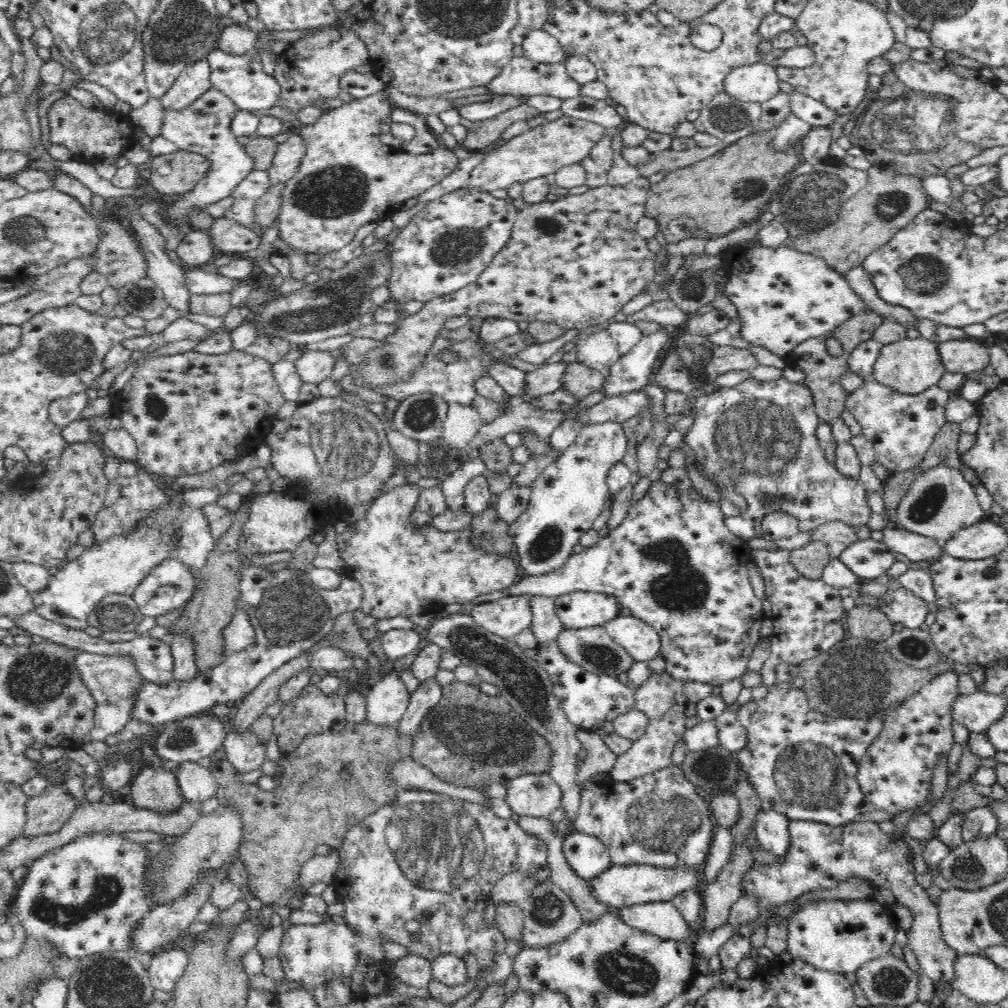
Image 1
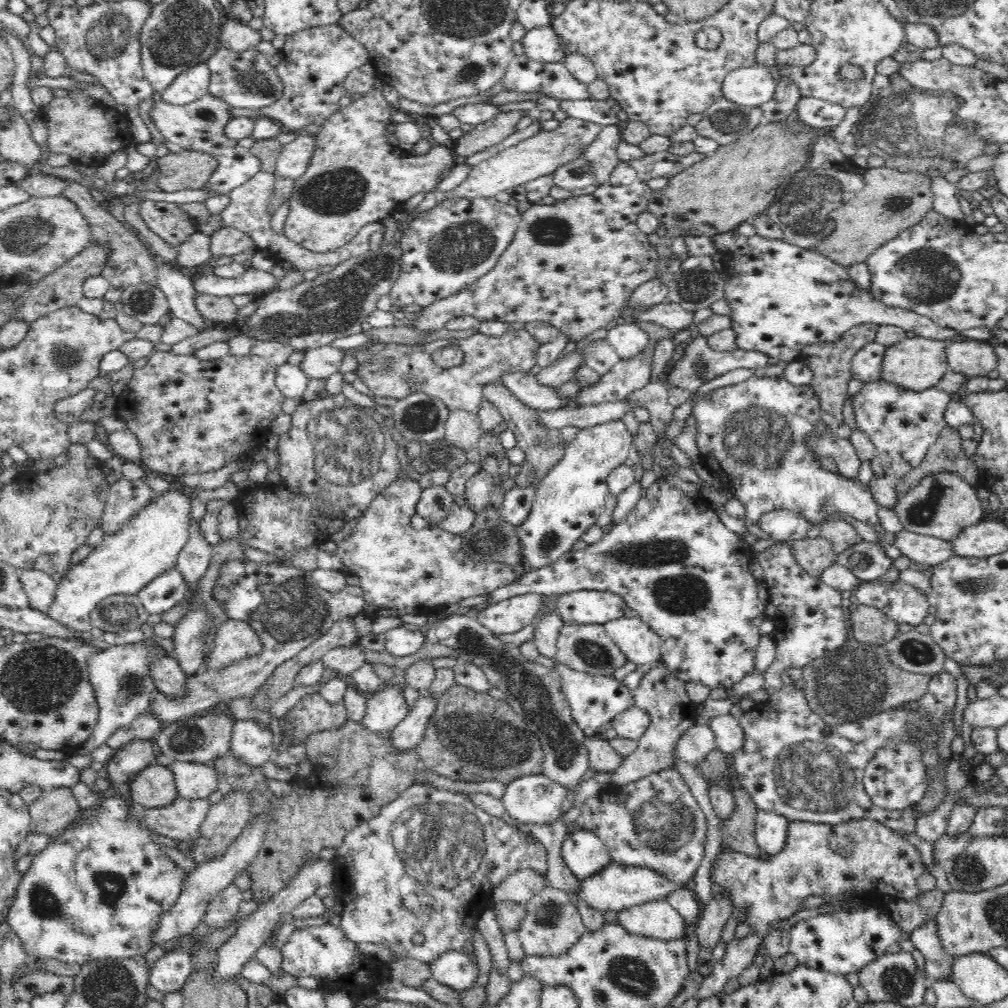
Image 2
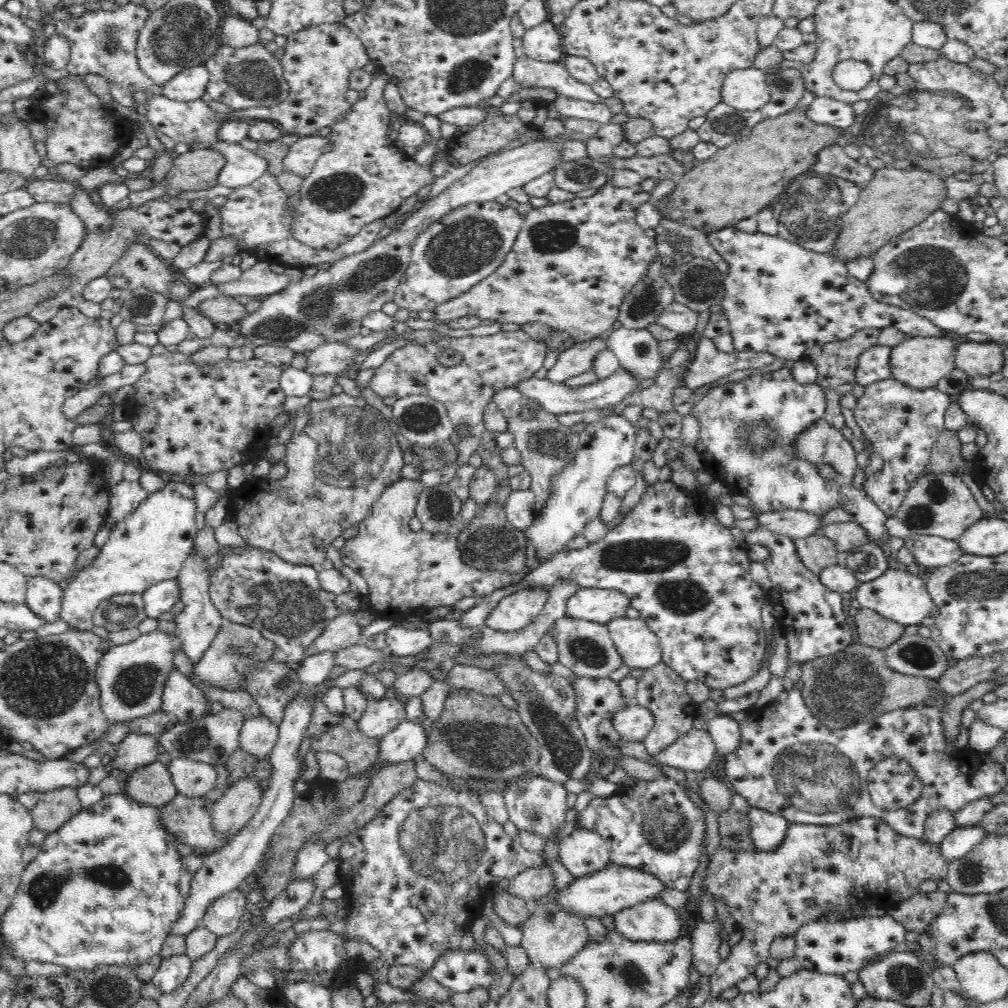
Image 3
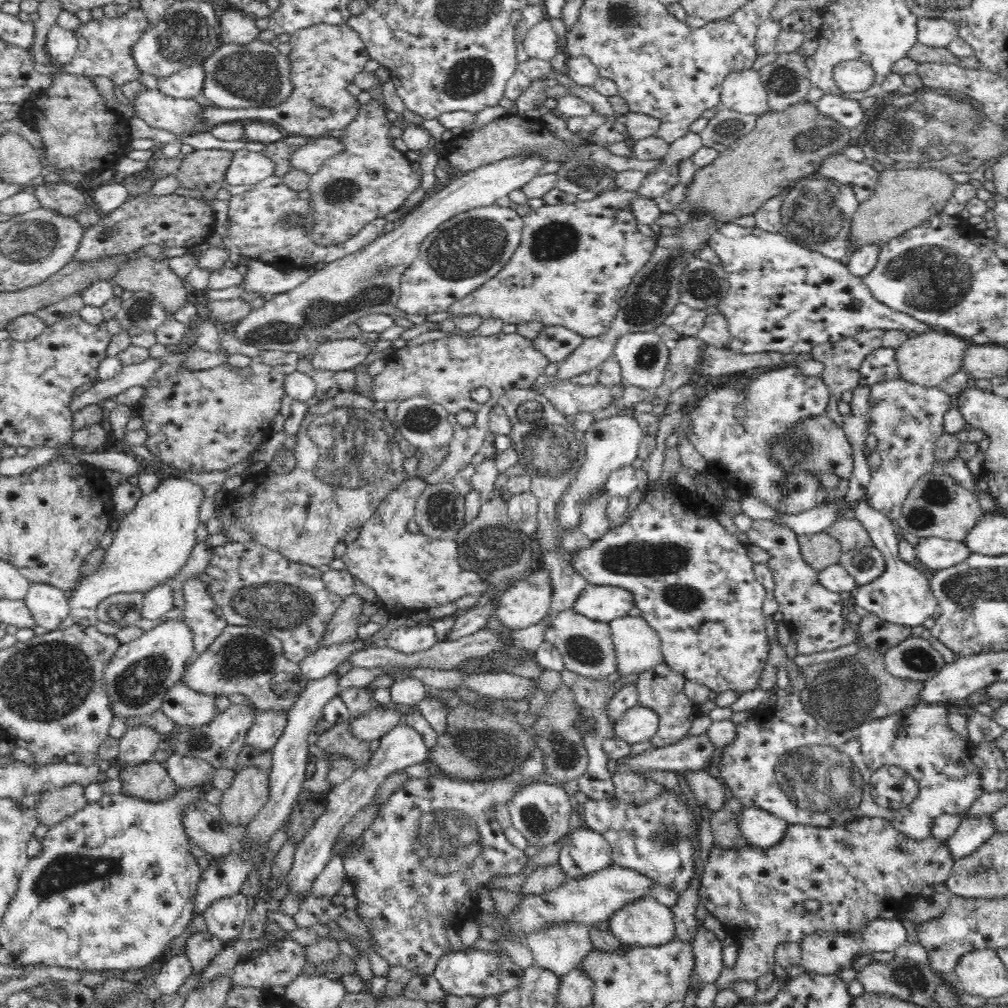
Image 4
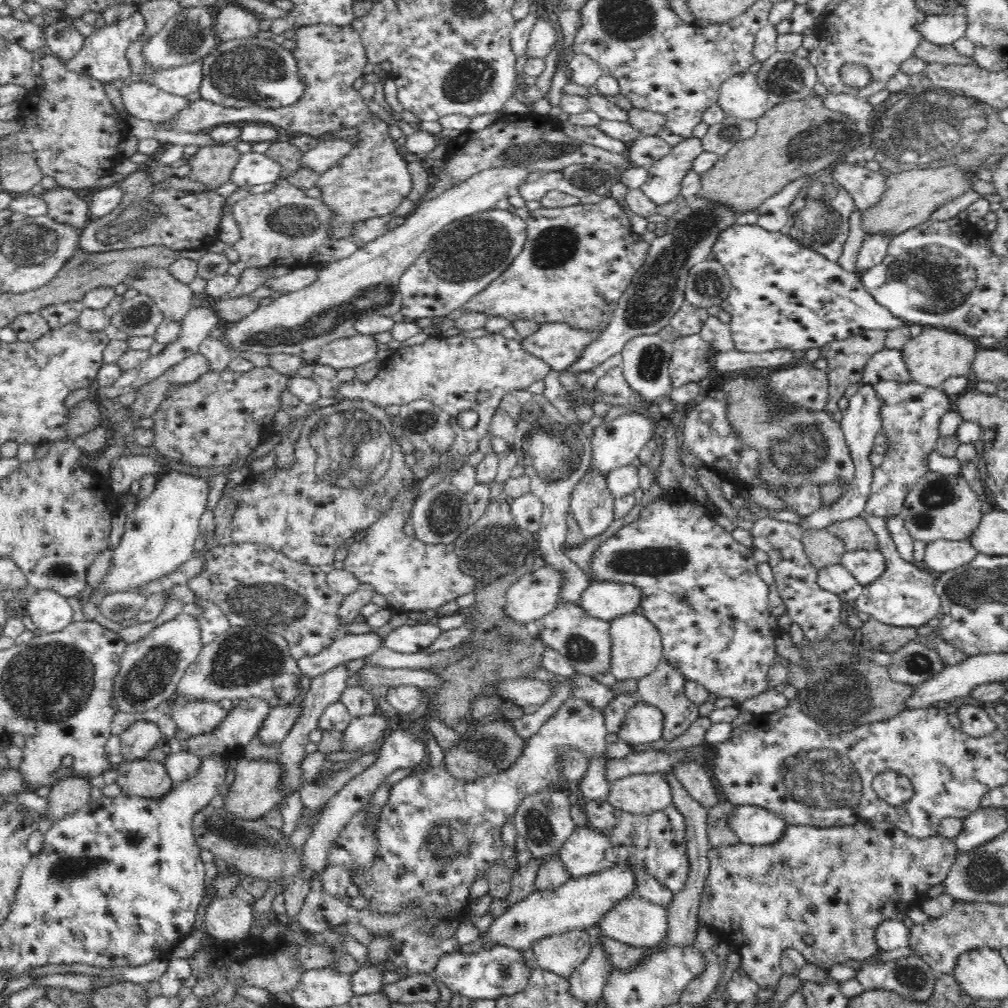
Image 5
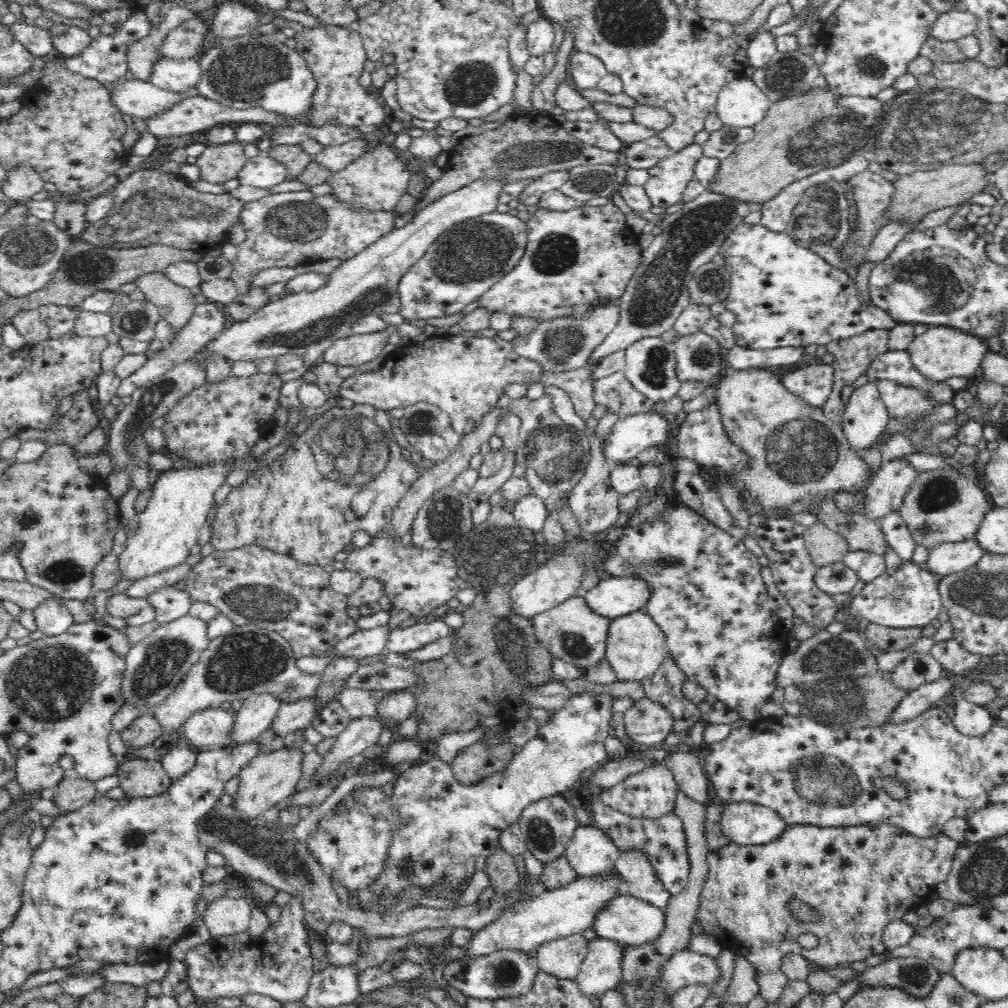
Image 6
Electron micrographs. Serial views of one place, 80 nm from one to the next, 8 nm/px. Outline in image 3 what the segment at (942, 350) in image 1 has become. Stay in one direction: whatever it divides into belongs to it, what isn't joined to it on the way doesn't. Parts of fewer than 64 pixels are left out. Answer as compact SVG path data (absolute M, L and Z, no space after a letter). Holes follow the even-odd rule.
M964 342L954 350L953 368L969 377L991 376L999 372L1004 363L1002 349L994 342Z

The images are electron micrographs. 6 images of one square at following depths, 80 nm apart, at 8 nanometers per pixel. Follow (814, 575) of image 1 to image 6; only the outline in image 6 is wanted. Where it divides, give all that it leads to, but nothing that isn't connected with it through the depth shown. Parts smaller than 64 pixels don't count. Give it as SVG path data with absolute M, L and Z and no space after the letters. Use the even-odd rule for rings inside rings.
M819 521L807 527L803 535L806 548L817 567L843 561L851 551L844 536Z

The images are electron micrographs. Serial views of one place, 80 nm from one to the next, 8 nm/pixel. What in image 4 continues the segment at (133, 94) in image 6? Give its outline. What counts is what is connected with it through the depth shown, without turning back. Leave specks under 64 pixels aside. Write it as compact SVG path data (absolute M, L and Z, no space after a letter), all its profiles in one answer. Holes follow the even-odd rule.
M159 89L138 91L131 105L138 117L152 128L167 130L175 138L210 133L212 126L204 121L205 106L194 99L164 96Z

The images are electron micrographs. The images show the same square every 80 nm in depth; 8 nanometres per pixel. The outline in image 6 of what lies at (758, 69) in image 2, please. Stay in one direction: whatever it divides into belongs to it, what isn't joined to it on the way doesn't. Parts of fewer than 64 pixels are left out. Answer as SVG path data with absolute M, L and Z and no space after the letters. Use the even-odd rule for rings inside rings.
M740 76L719 92L714 111L719 126L753 128L766 116L771 103L751 78Z

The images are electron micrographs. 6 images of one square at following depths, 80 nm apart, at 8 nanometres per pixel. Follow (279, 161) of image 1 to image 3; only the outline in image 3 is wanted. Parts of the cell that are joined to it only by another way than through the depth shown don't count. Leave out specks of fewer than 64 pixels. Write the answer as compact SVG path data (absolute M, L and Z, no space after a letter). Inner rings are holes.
M304 135L297 142L289 146L284 155L282 166L284 172L296 176L308 176L317 158L328 150L329 144L324 136Z

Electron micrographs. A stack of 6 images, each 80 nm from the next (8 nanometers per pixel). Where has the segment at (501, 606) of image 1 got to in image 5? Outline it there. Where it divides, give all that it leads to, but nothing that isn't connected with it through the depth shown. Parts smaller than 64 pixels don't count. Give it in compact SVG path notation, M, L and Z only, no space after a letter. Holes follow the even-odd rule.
M549 564L532 573L526 573L512 586L509 586L505 594L505 614L510 620L532 626L535 621L552 612L560 604L563 586L568 579L563 570L558 570L555 566Z

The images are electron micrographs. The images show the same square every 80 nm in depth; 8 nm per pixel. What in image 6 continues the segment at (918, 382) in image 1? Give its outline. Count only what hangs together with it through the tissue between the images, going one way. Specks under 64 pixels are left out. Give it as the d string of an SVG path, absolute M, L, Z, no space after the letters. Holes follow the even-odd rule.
M929 326L925 333L914 337L907 352L916 370L930 381L936 382L945 381L952 376L974 376L985 356L991 353L984 338L948 326Z

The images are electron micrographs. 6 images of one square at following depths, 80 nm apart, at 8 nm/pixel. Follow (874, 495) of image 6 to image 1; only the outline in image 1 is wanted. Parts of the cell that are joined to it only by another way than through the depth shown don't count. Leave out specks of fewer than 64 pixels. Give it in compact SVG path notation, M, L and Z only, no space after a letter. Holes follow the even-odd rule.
M867 379L860 388L846 395L845 408L860 424L864 438L873 442L875 459L893 474L916 469L924 462L933 440L946 421L949 397L949 391L942 390L938 385L920 391L920 394L898 394Z

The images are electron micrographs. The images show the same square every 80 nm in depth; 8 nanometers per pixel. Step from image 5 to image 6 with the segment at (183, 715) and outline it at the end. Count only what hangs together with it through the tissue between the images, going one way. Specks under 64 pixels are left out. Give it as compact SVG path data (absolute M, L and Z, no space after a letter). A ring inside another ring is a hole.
M219 707L199 711L186 720L186 737L198 749L198 753L226 750L228 747L236 746L236 714L233 709L221 710Z

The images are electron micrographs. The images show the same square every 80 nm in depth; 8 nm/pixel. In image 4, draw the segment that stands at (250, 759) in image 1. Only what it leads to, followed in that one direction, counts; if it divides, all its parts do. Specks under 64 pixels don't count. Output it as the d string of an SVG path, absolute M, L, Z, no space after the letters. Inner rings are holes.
M259 711L254 716L250 730L246 732L246 746L253 750L270 750L280 739L284 726L286 726L288 712L272 713L272 711Z

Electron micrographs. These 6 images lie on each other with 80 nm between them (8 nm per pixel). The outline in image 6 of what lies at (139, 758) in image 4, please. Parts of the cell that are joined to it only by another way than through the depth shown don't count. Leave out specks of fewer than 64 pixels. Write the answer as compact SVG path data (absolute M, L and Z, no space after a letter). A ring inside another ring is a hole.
M145 711L139 718L132 722L122 733L122 741L128 748L140 748L142 746L154 745L161 736L161 725L155 720L155 716Z

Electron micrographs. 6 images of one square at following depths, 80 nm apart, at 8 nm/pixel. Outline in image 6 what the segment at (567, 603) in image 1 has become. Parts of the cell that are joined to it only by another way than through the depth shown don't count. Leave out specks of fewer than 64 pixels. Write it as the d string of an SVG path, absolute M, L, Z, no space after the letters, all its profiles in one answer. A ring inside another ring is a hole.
M640 577L601 578L599 583L590 589L585 600L594 613L615 618L640 611L647 606L650 597L650 588Z

